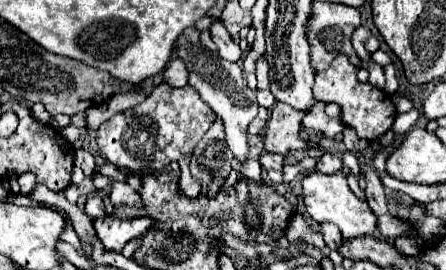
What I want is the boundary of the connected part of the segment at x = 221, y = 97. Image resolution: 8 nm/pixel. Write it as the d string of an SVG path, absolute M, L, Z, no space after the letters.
M186 29L182 37L178 39L178 51L176 55L186 61L188 67L188 83L198 89L202 101L216 113L216 117L222 121L226 131L226 143L234 157L242 163L248 161L248 125L258 115L258 101L256 91L246 87L246 79L242 73L242 67L238 63L222 59L218 53L212 53L200 45L196 29Z

